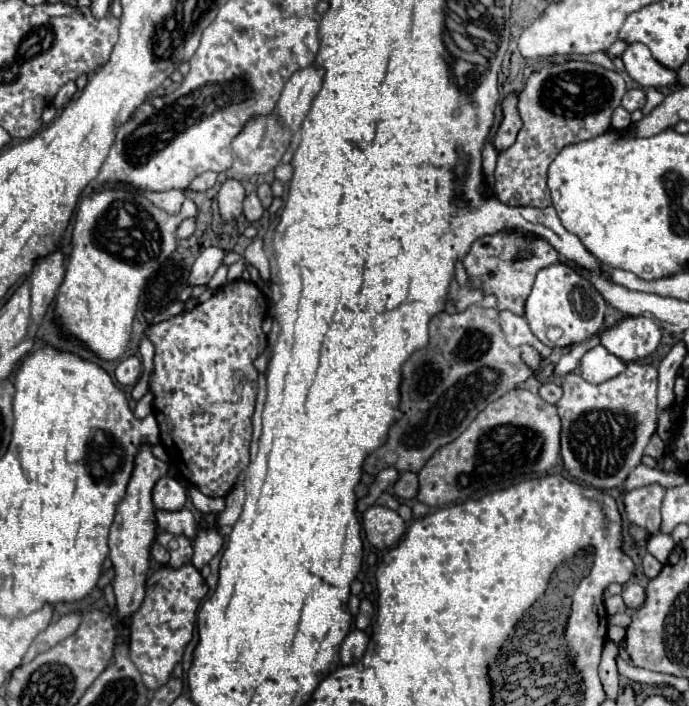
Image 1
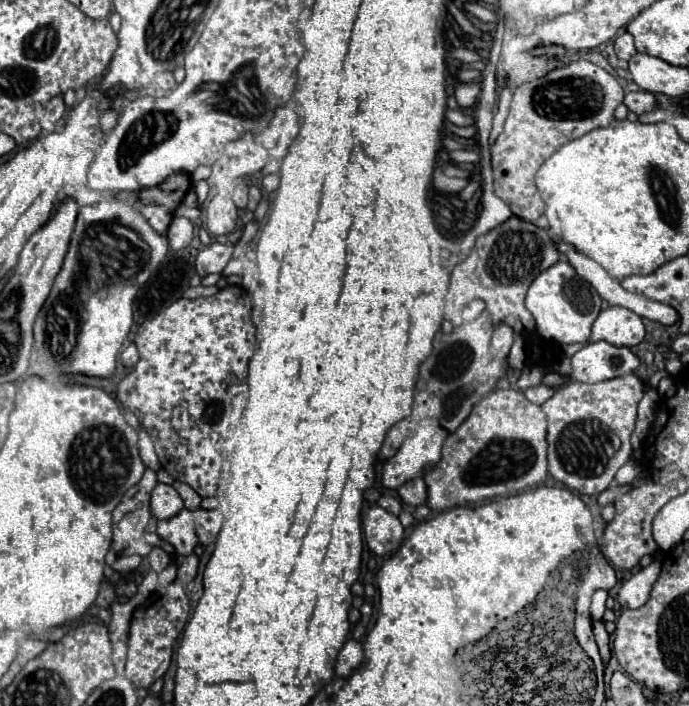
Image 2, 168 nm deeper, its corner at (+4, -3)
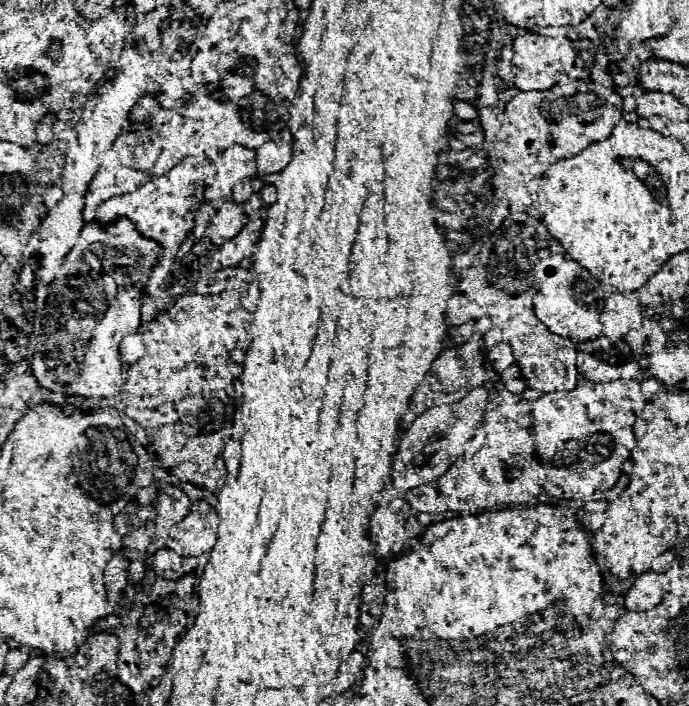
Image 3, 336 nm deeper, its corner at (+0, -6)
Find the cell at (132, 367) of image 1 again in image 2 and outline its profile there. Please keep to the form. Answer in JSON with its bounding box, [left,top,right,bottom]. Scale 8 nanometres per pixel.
[120,344,138,368]

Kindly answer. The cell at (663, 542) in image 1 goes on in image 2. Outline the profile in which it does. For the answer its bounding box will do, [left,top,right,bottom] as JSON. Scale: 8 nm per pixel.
[618,556,660,608]

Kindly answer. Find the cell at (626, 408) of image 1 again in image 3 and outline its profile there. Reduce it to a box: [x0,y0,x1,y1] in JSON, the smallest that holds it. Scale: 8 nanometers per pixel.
[532,379,644,503]

